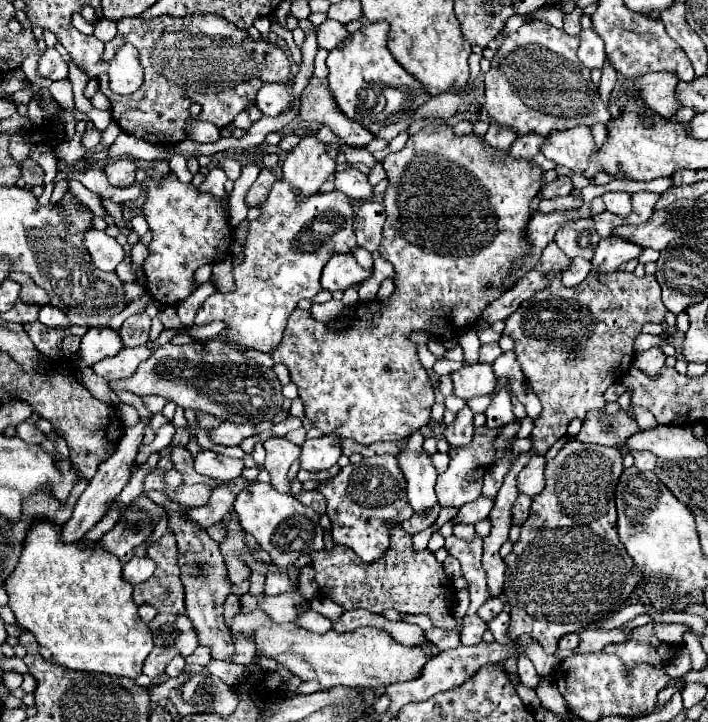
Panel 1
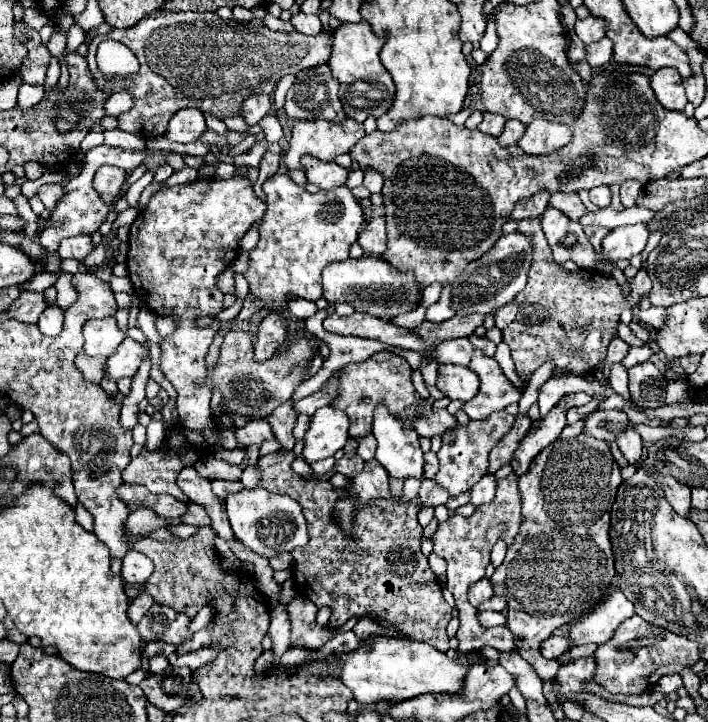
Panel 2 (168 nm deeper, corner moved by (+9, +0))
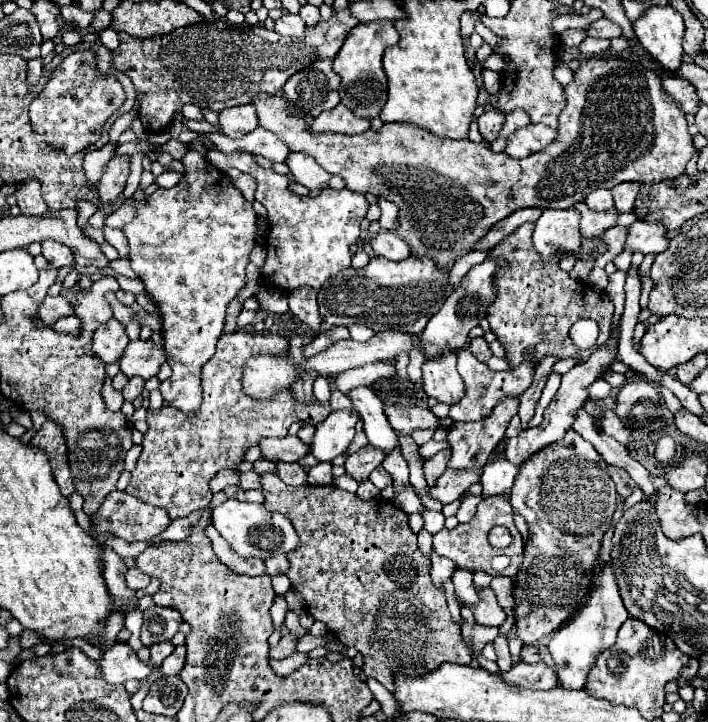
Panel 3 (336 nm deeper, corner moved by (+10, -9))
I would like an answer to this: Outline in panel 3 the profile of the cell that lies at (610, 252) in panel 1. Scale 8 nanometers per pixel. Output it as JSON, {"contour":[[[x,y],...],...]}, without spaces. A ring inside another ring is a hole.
{"contour":[[[635,221],[629,231],[627,231],[627,241],[625,241],[625,249],[629,249],[631,253],[639,251],[643,255],[649,253],[661,253],[667,249],[669,241],[665,237],[665,227],[657,225],[657,223],[645,223],[645,221]]]}

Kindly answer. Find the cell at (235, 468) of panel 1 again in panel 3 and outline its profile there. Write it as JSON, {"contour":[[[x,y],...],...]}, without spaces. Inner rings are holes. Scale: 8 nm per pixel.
{"contour":[[[255,471],[241,473],[241,477],[239,477],[239,487],[241,487],[241,489],[259,489],[259,473],[255,473]]]}

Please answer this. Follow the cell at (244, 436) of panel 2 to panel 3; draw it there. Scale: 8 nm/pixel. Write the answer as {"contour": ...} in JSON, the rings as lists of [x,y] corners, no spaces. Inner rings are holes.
{"contour":[[[283,437],[283,439],[261,439],[259,449],[263,459],[267,461],[297,461],[305,453],[309,453],[309,447],[301,443],[299,437]]]}

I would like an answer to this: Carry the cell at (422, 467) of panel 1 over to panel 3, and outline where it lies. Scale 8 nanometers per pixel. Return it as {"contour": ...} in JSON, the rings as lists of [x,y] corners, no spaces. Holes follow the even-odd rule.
{"contour":[[[361,387],[361,389],[353,389],[349,397],[363,419],[363,427],[365,427],[365,435],[369,443],[381,449],[385,455],[399,449],[397,431],[389,425],[389,419],[383,411],[383,403],[375,395],[375,391],[371,387]]]}

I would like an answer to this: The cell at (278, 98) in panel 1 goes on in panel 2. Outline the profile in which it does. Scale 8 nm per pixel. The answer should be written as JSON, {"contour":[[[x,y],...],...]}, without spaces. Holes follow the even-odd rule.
{"contour":[[[252,94],[244,100],[244,104],[240,108],[240,116],[244,118],[244,122],[248,126],[254,126],[270,112],[270,108],[272,108],[272,104],[270,104],[268,94]]]}

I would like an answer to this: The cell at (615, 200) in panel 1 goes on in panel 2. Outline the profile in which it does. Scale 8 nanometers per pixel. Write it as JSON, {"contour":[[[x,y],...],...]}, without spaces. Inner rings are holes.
{"contour":[[[598,186],[598,188],[592,188],[590,190],[590,200],[600,206],[600,208],[606,208],[610,206],[610,200],[612,200],[612,192],[608,186]]]}

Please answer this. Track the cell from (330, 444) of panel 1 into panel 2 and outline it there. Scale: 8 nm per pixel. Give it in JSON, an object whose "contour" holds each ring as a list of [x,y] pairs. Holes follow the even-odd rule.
{"contour":[[[330,406],[314,412],[310,428],[304,436],[304,454],[302,458],[312,464],[322,458],[334,456],[336,450],[344,448],[348,442],[348,426],[350,420],[346,412],[338,412]]]}

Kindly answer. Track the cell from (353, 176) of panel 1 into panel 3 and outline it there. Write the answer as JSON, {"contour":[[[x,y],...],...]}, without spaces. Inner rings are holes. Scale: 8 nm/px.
{"contour":[[[289,153],[285,163],[291,169],[291,175],[295,177],[295,181],[305,185],[307,189],[323,191],[323,189],[329,187],[331,175],[321,165],[317,165],[317,161],[311,155],[307,155],[307,153]]]}

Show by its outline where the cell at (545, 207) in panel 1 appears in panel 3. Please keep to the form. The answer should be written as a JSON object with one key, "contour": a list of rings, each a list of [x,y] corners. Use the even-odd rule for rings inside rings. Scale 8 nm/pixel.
{"contour":[[[575,203],[573,209],[581,213],[579,227],[581,227],[581,235],[583,237],[601,235],[605,229],[613,227],[615,219],[617,219],[617,211],[615,209],[611,209],[609,213],[593,213],[585,203]]]}

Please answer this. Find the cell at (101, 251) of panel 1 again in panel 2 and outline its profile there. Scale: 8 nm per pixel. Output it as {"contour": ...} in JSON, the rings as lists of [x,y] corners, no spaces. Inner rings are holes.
{"contour":[[[90,236],[66,238],[66,240],[62,240],[60,246],[58,246],[58,256],[60,256],[60,258],[84,260],[84,256],[88,256],[90,252],[92,252],[92,238],[90,238]]]}

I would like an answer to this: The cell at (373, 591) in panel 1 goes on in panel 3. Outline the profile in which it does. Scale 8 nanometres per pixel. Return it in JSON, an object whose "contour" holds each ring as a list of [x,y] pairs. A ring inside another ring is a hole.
{"contour":[[[273,471],[261,473],[261,493],[265,495],[265,503],[263,505],[267,509],[285,513],[285,517],[289,517],[293,521],[293,525],[295,525],[295,529],[297,529],[297,533],[301,537],[301,549],[297,549],[297,551],[293,551],[293,553],[287,555],[289,557],[289,563],[291,563],[291,569],[287,573],[287,577],[291,579],[291,589],[303,595],[303,599],[307,603],[307,611],[313,615],[313,619],[323,621],[327,625],[327,629],[331,631],[331,635],[335,635],[343,645],[355,647],[363,655],[363,673],[367,677],[377,679],[381,685],[385,685],[385,689],[389,689],[389,677],[393,677],[393,671],[391,669],[395,669],[397,665],[405,665],[409,657],[417,657],[419,653],[421,653],[421,667],[427,669],[423,673],[429,673],[429,669],[437,669],[437,665],[441,665],[445,661],[461,663],[461,665],[469,665],[471,663],[471,651],[461,641],[461,629],[459,629],[459,625],[455,625],[451,621],[451,615],[449,615],[449,609],[447,609],[447,601],[445,601],[445,593],[431,583],[431,577],[429,577],[431,561],[419,551],[419,547],[417,547],[417,535],[411,531],[407,513],[403,509],[399,509],[391,501],[383,501],[383,499],[361,501],[357,495],[353,495],[349,491],[343,491],[343,489],[337,489],[337,487],[331,487],[331,485],[329,487],[321,487],[321,485],[319,487],[313,487],[313,485],[293,487],[293,485],[283,483],[279,479],[279,475],[273,473]]]}

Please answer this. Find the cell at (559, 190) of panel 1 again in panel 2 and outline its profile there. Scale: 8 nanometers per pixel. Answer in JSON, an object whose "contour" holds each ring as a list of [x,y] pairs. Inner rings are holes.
{"contour":[[[542,190],[538,192],[536,196],[530,196],[526,200],[520,200],[516,206],[514,206],[514,212],[510,214],[510,220],[524,220],[524,218],[540,218],[542,212],[546,210],[548,206],[548,200],[550,200],[550,192],[548,190]]]}

